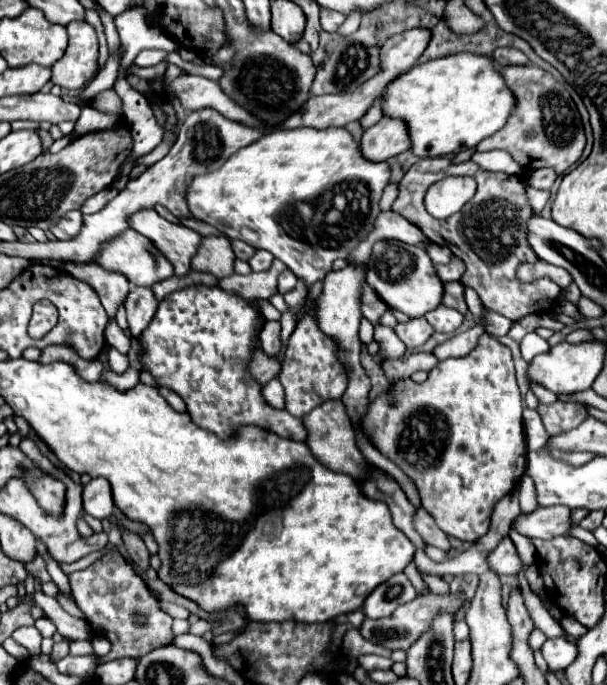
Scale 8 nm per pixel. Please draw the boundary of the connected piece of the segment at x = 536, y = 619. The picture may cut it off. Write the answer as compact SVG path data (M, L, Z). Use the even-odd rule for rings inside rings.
M524 573L518 575L518 581L524 597L525 605L534 625L538 627L547 638L564 637L571 643L576 643L576 639L563 632L559 622L554 620L548 610L544 608L541 599L532 593L528 583L526 583Z

